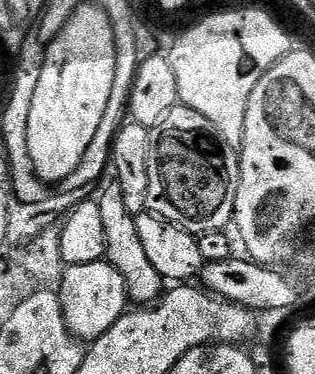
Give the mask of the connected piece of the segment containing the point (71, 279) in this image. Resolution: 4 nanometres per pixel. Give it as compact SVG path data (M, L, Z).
M107 261L66 266L59 284L59 294L63 317L67 321L69 331L82 341L92 341L107 333L107 329L111 329L111 325L115 325L115 321L119 321L119 317L125 314L130 302L124 277L119 273L119 269L115 269Z

